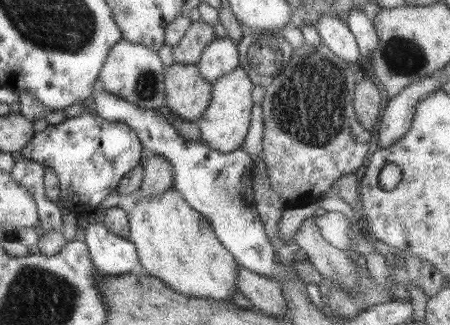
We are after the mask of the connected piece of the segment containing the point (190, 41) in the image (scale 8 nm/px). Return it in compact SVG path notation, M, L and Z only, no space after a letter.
M201 19L191 22L181 41L172 48L172 62L195 65L201 52L213 40L215 40L215 35L211 26Z

